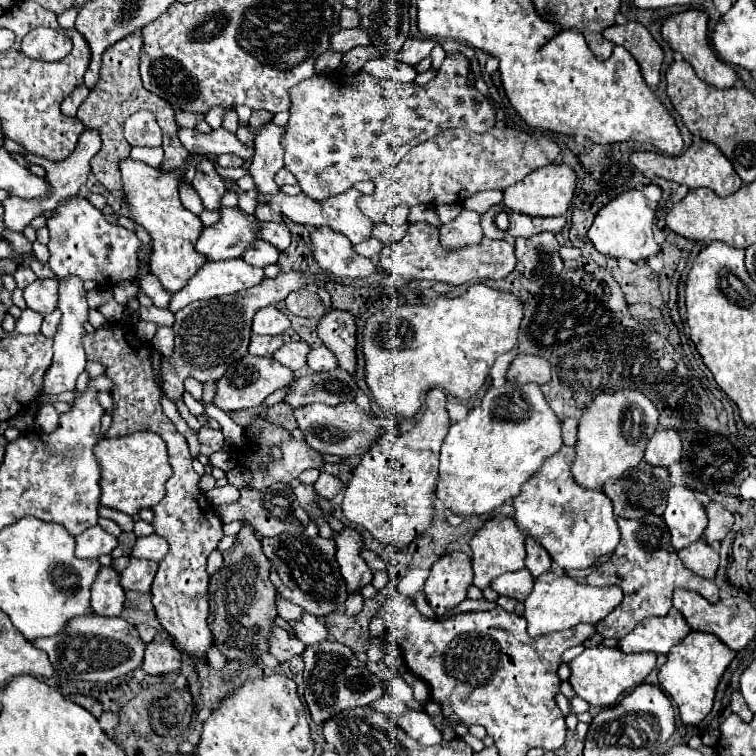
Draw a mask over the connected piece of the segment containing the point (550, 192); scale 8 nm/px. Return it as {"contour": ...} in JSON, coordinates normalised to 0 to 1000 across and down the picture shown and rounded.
{"contour":[[[722,218],[722,221],[706,224],[690,239],[672,247],[667,253],[664,269],[672,276],[693,282],[693,284],[738,287],[738,284],[749,284],[751,271],[754,271],[754,266],[759,261],[759,250],[762,250],[762,229],[751,218]]]}

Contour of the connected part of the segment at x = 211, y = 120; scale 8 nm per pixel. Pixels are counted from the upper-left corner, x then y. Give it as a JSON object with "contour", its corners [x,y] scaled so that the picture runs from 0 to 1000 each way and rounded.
{"contour":[[[286,139],[286,142],[280,142],[275,149],[272,149],[272,160],[275,160],[275,165],[283,171],[288,171],[291,165],[294,165],[294,157],[296,157],[296,149],[299,149],[299,144],[294,142],[294,139]]]}

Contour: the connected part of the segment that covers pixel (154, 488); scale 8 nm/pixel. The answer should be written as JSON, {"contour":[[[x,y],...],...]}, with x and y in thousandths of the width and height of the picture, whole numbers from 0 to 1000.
{"contour":[[[193,570],[177,573],[175,578],[132,581],[127,586],[127,604],[135,615],[135,668],[180,681],[190,671],[204,671],[217,657],[217,642],[228,631],[228,618],[212,575]]]}

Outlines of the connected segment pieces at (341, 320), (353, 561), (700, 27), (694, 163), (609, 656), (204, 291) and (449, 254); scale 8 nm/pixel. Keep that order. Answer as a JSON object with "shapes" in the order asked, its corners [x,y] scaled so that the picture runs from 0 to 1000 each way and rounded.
{"shapes":[[[[437,411],[423,422],[421,446],[444,470],[447,485],[468,496],[471,488],[471,427],[460,411]]],[[[455,700],[442,710],[442,716],[444,716],[444,739],[450,747],[450,758],[458,769],[458,779],[460,784],[471,784],[492,769],[492,755],[476,737],[479,710],[468,700]]],[[[910,12],[902,17],[886,20],[881,28],[876,28],[876,52],[892,67],[897,67],[905,75],[905,81],[910,81],[915,86],[915,91],[921,94],[921,99],[929,107],[934,107],[950,118],[963,118],[974,110],[974,104],[976,104],[974,94],[966,86],[960,86],[958,81],[952,81],[937,57],[937,20],[931,15]]],[[[926,187],[923,192],[913,192],[902,205],[894,205],[894,208],[876,205],[876,202],[862,202],[862,200],[841,200],[841,202],[833,205],[833,213],[849,229],[862,226],[870,234],[878,234],[884,239],[894,239],[899,245],[910,245],[913,250],[937,247],[952,261],[974,255],[981,245],[979,234],[974,234],[974,226],[968,224],[968,216],[952,202],[952,197],[947,192],[942,192],[937,187]]],[[[799,853],[791,856],[780,856],[772,858],[765,869],[759,869],[751,882],[754,882],[754,906],[762,914],[765,922],[770,922],[772,927],[778,927],[786,935],[807,935],[815,930],[815,925],[839,911],[841,906],[847,906],[857,890],[862,888],[862,882],[868,880],[868,864],[862,861],[849,861],[849,864],[817,864],[817,858],[807,858]]],[[[317,343],[286,345],[286,351],[270,351],[265,358],[238,382],[225,401],[225,411],[233,414],[243,403],[262,396],[280,396],[336,380],[349,369],[349,358],[325,351]]],[[[556,292],[545,295],[526,321],[519,321],[505,329],[503,351],[508,358],[537,369],[566,369],[566,372],[585,372],[593,377],[611,377],[624,369],[667,369],[680,358],[683,340],[680,327],[667,316],[661,319],[640,316],[632,324],[616,324],[603,332],[585,329],[579,319],[579,300]]]]}

